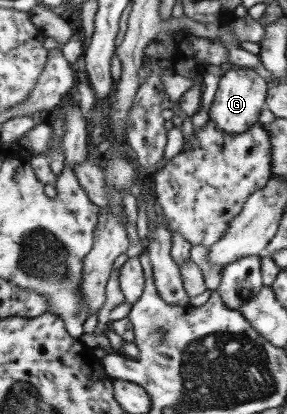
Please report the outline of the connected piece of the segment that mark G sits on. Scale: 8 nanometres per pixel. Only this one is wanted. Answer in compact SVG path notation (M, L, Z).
M235 65L229 66L220 77L209 109L209 120L214 120L218 127L226 133L247 132L249 128L259 124L261 109L265 108L270 87L271 84L265 80L264 72Z

